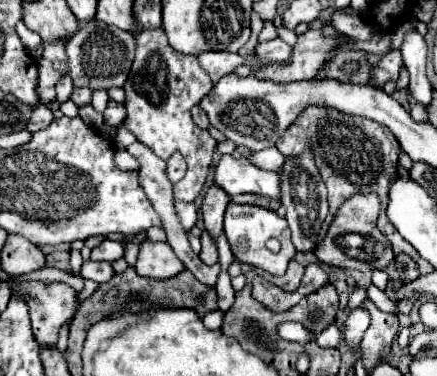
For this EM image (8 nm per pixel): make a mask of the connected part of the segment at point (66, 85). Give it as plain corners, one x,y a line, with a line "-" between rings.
67,75
61,77
59,83
55,85
55,91
57,91
57,101
59,101
59,103
67,101
69,95
71,95
71,91
73,91
73,83
71,83
71,79
69,79

